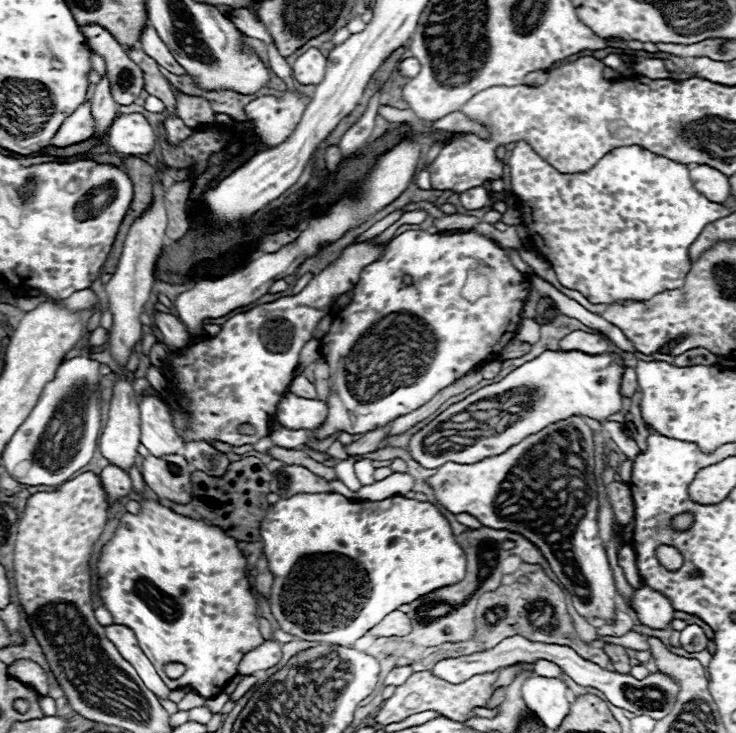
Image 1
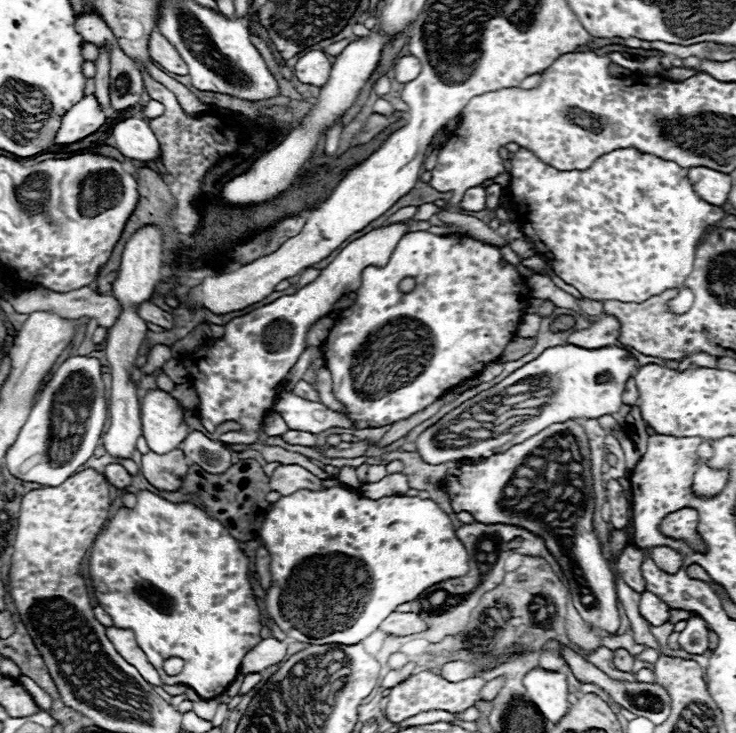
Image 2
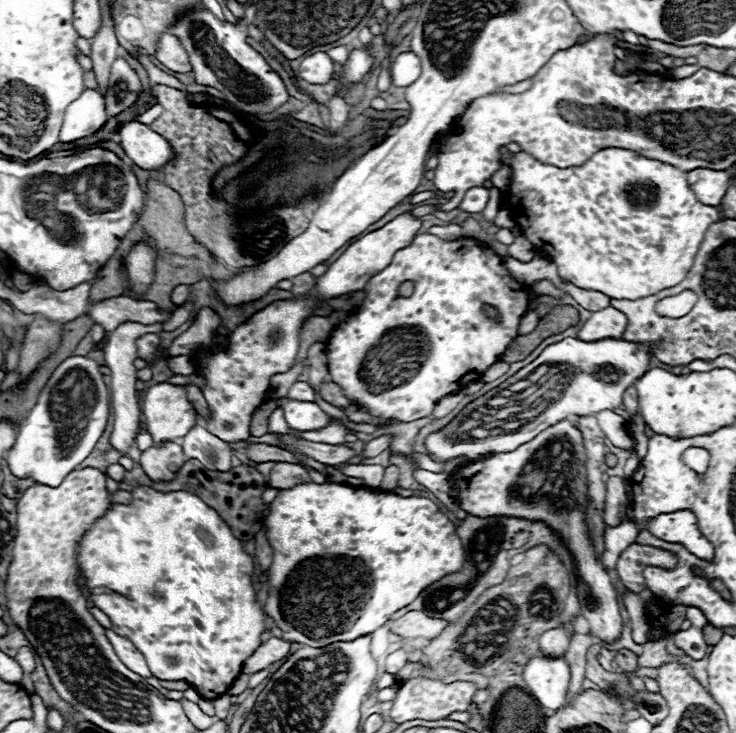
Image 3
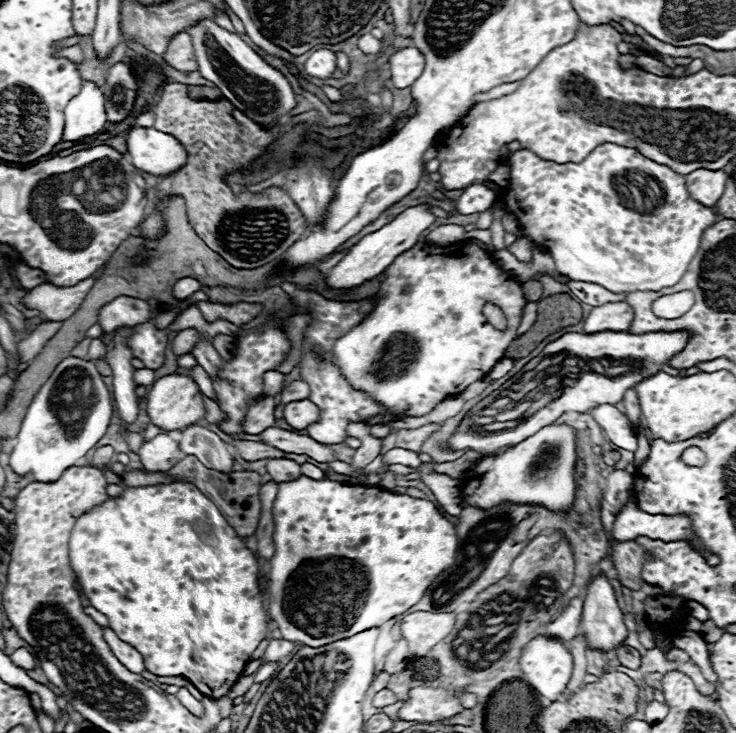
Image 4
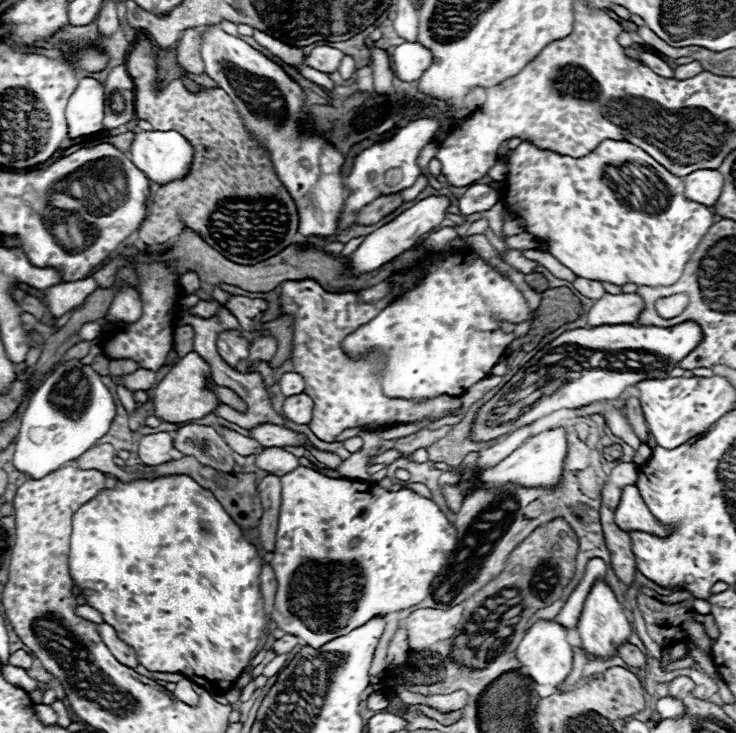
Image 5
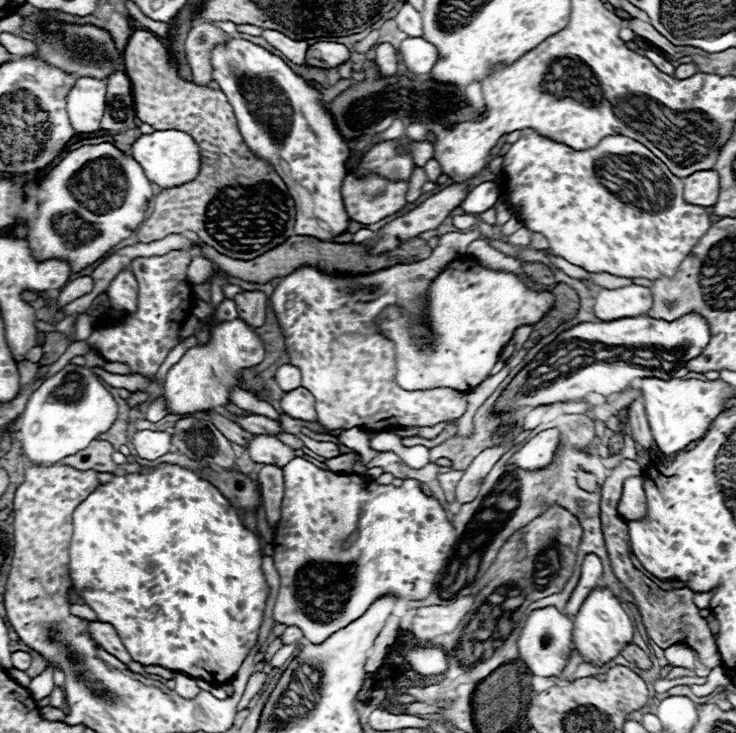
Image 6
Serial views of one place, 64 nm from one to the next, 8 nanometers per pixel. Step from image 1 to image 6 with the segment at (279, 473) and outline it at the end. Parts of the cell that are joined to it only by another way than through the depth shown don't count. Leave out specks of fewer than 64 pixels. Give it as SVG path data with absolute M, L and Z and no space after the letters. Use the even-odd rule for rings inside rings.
M252 436L248 452L254 462L276 464L280 468L284 468L290 460L296 458L294 450L282 444L278 438L264 438L264 436Z

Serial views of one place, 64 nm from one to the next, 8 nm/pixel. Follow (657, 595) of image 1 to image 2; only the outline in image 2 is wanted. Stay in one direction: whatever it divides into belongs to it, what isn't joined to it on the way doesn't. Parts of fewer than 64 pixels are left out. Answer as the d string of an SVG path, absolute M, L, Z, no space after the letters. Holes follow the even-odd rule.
M644 590L640 594L638 610L640 610L640 616L652 626L662 626L670 620L670 606L648 590Z

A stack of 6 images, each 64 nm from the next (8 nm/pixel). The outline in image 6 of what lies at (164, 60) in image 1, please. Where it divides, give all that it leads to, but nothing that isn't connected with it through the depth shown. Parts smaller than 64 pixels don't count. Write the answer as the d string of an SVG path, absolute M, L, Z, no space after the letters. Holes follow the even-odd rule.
M194 24L184 42L184 56L192 70L192 78L198 86L208 86L212 80L210 48L218 42L226 42L230 36L212 24Z

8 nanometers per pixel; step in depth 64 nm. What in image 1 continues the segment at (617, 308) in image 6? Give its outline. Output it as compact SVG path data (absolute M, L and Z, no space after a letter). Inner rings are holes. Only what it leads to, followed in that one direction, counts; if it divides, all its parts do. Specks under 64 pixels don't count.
M576 330L576 332L572 332L560 340L560 350L562 352L578 350L578 352L596 356L596 354L604 354L608 350L608 340L606 340L606 336L602 336L598 332L588 334L588 332Z

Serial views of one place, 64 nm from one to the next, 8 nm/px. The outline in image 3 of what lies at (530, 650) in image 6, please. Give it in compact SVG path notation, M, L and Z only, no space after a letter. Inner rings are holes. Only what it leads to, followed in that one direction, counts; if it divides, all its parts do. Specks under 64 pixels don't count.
M536 656L524 668L526 692L536 698L548 714L554 714L568 704L568 680L570 668L564 660L546 660Z

